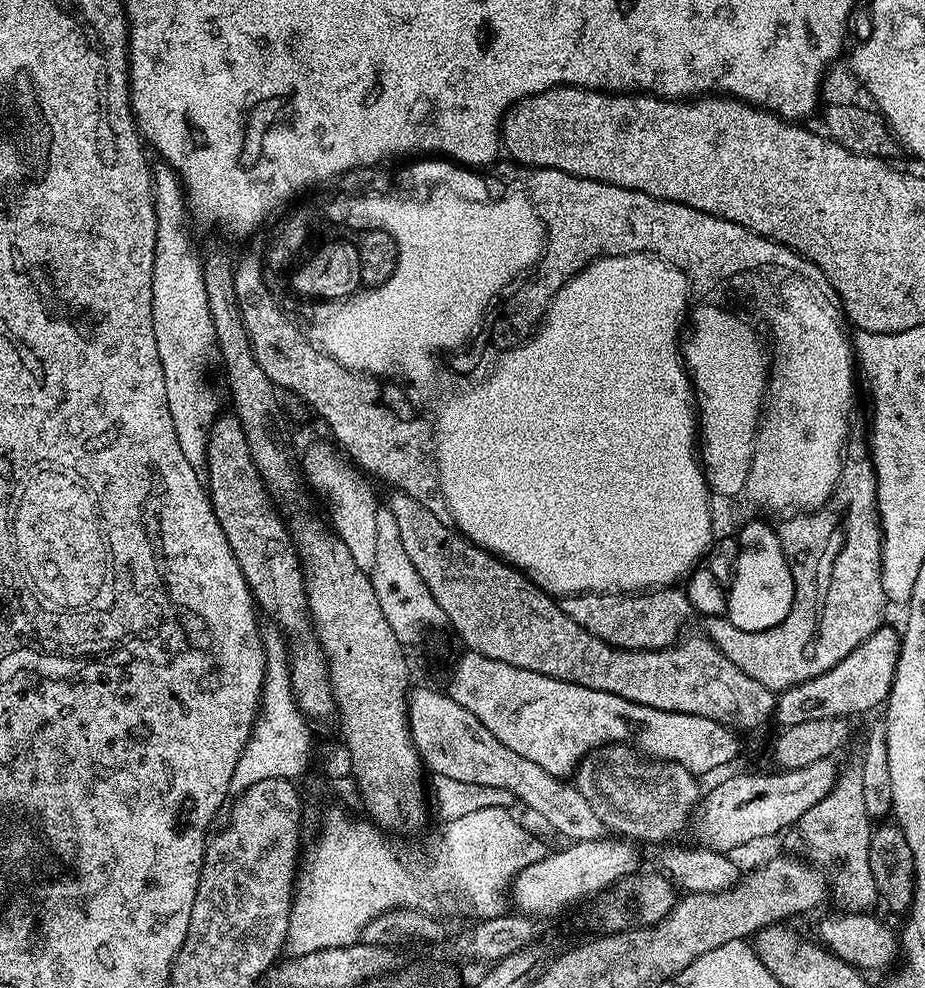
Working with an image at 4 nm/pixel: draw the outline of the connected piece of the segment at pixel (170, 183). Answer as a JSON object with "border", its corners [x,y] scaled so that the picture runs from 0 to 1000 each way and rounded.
{"border":[[[170,161],[164,166],[164,195],[169,218],[169,244],[166,245],[166,267],[164,269],[164,325],[166,346],[171,346],[171,366],[175,366],[176,393],[179,407],[184,407],[184,423],[188,423],[188,439],[192,439],[195,457],[213,476],[222,473],[225,464],[225,434],[236,420],[234,397],[221,386],[221,376],[231,364],[236,353],[231,326],[223,306],[223,285],[217,260],[208,256],[208,243],[203,240],[205,212],[195,177],[178,162]]]}

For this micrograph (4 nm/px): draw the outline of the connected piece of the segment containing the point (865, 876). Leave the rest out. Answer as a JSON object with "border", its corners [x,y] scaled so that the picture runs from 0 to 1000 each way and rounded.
{"border":[[[930,775],[917,777],[914,781],[911,778],[905,784],[904,794],[893,804],[893,808],[889,808],[889,812],[880,812],[880,816],[876,816],[876,820],[871,820],[871,824],[867,824],[867,828],[858,835],[861,850],[865,853],[864,865],[890,888],[894,902],[904,910],[904,915],[908,918],[905,920],[914,924],[937,924],[942,920],[938,918],[943,914],[946,916],[949,911],[945,885],[941,885],[941,848],[945,834],[938,827],[932,808],[932,781]]]}

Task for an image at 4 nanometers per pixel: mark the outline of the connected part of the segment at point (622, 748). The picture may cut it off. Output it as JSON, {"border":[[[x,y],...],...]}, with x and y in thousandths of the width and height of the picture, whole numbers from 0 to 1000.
{"border":[[[652,753],[649,757],[644,757],[641,761],[636,762],[636,764],[627,770],[627,774],[623,776],[621,793],[623,795],[623,799],[625,799],[629,804],[629,808],[634,808],[634,812],[638,812],[638,820],[642,820],[642,824],[646,824],[646,828],[652,832],[654,839],[656,839],[658,843],[667,844],[669,847],[680,848],[683,850],[686,850],[685,848],[690,848],[692,850],[714,850],[709,852],[725,851],[722,849],[724,849],[725,846],[734,840],[735,833],[737,833],[744,825],[746,825],[745,827],[749,825],[750,819],[759,810],[759,798],[756,798],[756,796],[752,795],[756,794],[754,786],[749,785],[747,781],[743,781],[741,777],[733,775],[729,771],[707,769],[699,765],[694,765],[678,753]]]}

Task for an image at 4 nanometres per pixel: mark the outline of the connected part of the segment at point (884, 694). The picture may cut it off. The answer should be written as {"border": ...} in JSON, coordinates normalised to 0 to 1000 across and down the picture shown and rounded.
{"border":[[[954,634],[941,642],[910,670],[906,670],[893,682],[876,686],[850,697],[839,704],[837,729],[843,737],[863,735],[863,731],[880,731],[880,727],[925,727],[929,721],[938,721],[959,710],[964,697],[964,687],[973,665],[974,641],[961,634]]]}

